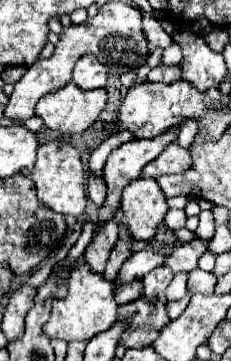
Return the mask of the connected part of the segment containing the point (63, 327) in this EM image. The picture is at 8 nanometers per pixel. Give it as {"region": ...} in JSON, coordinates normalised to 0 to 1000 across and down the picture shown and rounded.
{"region":[[[333,729],[307,745],[307,767],[290,773],[299,817],[281,828],[247,828],[221,839],[221,878],[186,900],[186,917],[212,939],[273,945],[385,945],[420,922],[463,917],[481,895],[506,884],[506,834],[489,828],[489,784],[446,773],[446,762],[394,756],[368,729]]]}

